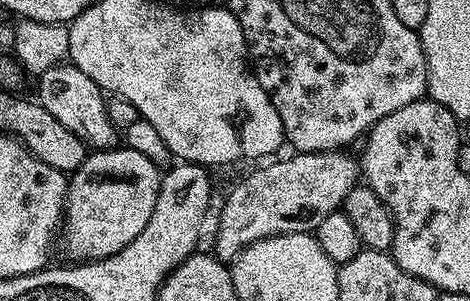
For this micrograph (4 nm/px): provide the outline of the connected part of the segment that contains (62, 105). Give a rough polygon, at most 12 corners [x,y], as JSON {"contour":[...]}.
{"contour":[[74,63],[41,72],[37,102],[88,148],[116,146],[103,88]]}

